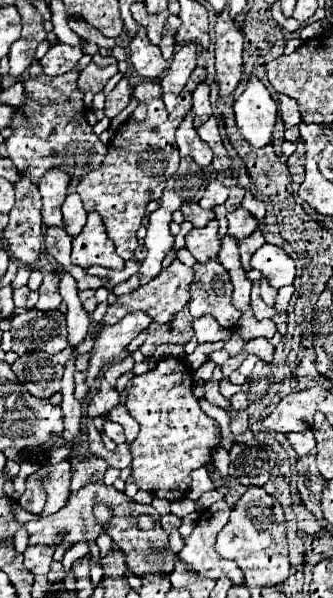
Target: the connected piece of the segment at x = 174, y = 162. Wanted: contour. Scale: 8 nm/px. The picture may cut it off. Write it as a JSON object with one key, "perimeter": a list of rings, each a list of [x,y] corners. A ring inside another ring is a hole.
{"perimeter":[[[156,81],[138,83],[132,89],[132,97],[136,97],[138,107],[132,113],[130,121],[126,121],[126,125],[116,129],[112,135],[104,163],[96,171],[86,173],[76,187],[84,209],[98,211],[102,215],[106,233],[116,243],[116,251],[122,259],[130,259],[134,255],[134,247],[138,243],[136,231],[140,229],[142,217],[146,215],[146,205],[152,199],[162,197],[166,179],[170,179],[178,169],[180,155],[174,141],[174,131],[192,107],[190,93],[184,89],[180,93],[180,103],[176,105],[176,115],[170,115],[164,109],[160,85]]]}

